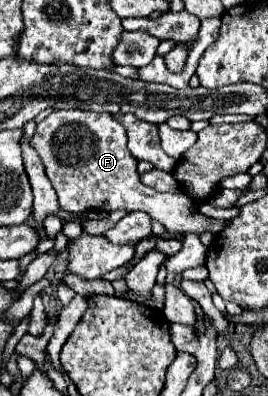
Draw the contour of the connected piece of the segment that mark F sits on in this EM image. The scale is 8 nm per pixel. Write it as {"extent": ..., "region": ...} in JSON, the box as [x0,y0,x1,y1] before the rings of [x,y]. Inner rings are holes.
{"extent":[30,110,228,236],"region":[[[54,110],[36,126],[30,146],[42,158],[46,176],[58,194],[58,202],[68,212],[86,210],[142,210],[160,222],[168,232],[212,232],[218,236],[228,228],[226,220],[216,220],[192,210],[190,196],[162,194],[146,188],[136,170],[136,158],[126,148],[126,130],[112,114],[92,110]]]}

